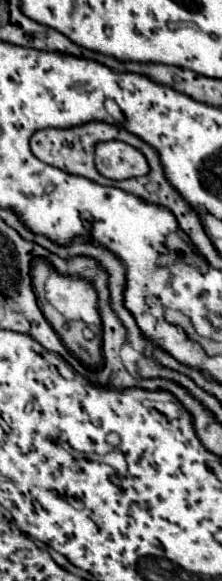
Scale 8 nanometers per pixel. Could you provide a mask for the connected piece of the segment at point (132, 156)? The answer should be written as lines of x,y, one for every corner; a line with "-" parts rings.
106,141
96,145
96,169
112,181
142,177
148,173
148,163
140,151
122,143

